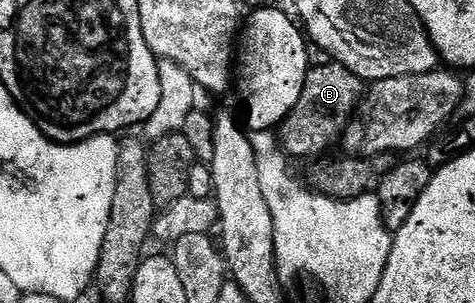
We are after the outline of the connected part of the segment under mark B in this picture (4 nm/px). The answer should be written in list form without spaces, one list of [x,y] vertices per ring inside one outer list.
[[[335,63],[327,64],[313,64],[309,68],[298,103],[278,126],[279,148],[289,158],[316,157],[324,152],[327,154],[327,149],[343,138],[348,122],[353,120],[355,113],[352,112],[355,111],[356,104],[365,100],[365,82],[358,75],[354,75],[354,71]]]

